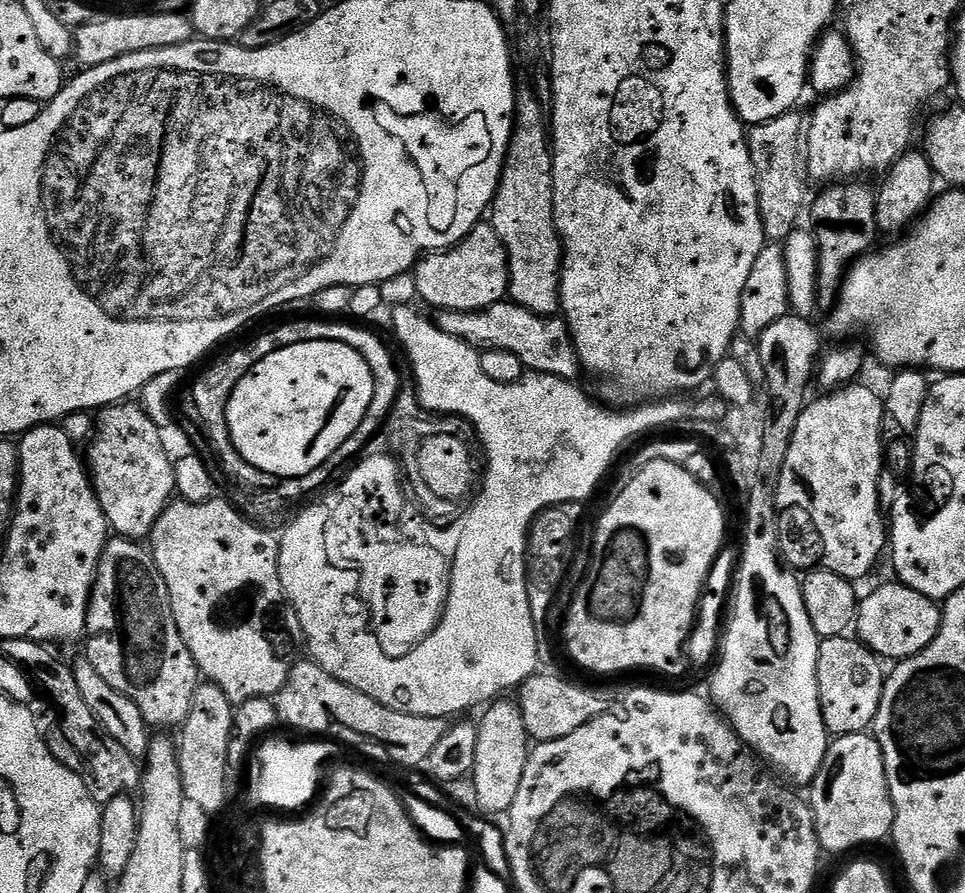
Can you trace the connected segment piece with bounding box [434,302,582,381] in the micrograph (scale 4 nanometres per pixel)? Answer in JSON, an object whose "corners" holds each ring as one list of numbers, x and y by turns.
{"corners":[[501,302,484,308,480,312,459,312,458,310,437,311,434,316,437,328,458,338,477,350,506,350,522,362,529,373,541,372,547,376,557,376,563,380,575,381,582,369,568,324,559,315,539,316,522,306,511,302]]}

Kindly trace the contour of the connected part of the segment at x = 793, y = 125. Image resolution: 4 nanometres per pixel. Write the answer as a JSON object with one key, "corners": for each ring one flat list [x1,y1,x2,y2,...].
{"corners":[[790,110,773,120,753,124,746,132,752,169,756,172,758,210,762,218,764,235,772,242,783,242,792,231,796,230,798,227,796,219,799,216,801,219,806,208,806,200,804,204,804,180,806,181,806,176,802,171,802,137,806,132,806,124,803,119,800,121,798,113,799,111]]}

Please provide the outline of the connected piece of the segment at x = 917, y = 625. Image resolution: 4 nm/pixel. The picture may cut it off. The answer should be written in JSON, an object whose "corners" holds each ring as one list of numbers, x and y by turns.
{"corners":[[899,582,884,584,868,597,861,599,854,621,854,632,861,644,885,661,899,662,918,654,934,638,940,629,941,605,918,590,907,588]]}

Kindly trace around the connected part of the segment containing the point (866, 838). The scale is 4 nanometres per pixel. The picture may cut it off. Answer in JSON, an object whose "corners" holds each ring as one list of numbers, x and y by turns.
{"corners":[[855,732,835,737,810,785,810,807,818,842,825,853,848,852,872,844,889,835,894,822,894,806,886,782,886,766,875,735]]}

